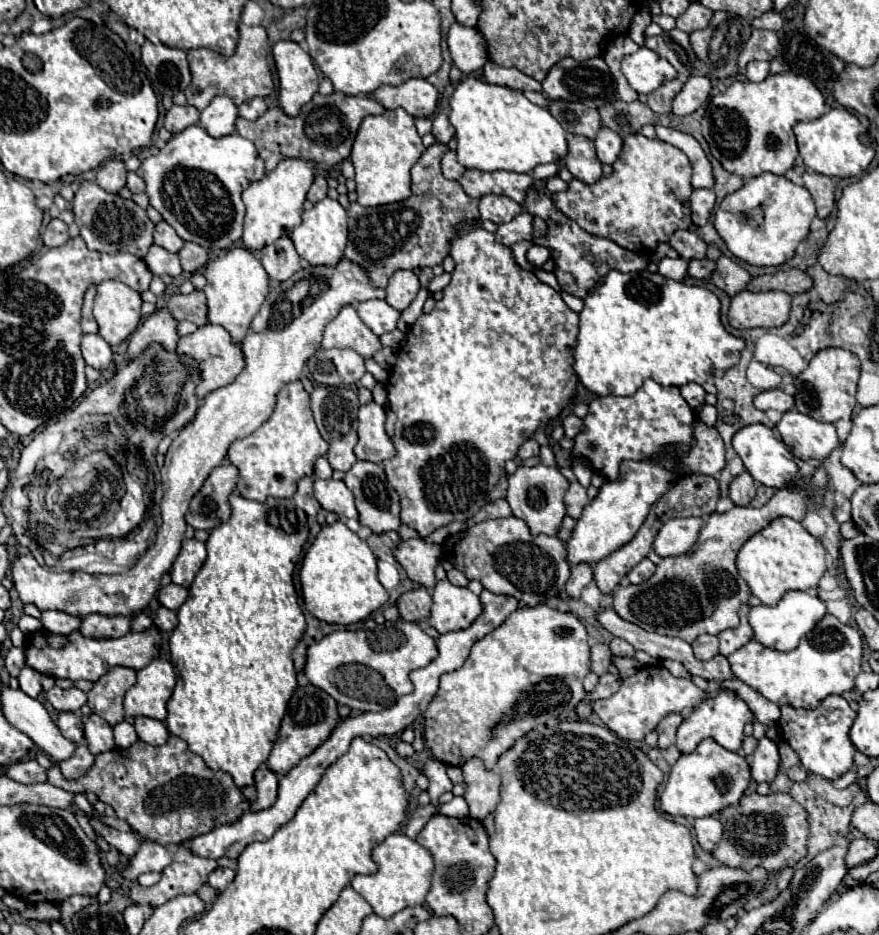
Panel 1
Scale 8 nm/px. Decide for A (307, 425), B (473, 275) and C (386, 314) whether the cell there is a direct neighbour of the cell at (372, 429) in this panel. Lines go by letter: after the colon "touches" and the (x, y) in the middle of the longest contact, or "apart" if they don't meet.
A: apart
B: touches (394, 449)
C: apart

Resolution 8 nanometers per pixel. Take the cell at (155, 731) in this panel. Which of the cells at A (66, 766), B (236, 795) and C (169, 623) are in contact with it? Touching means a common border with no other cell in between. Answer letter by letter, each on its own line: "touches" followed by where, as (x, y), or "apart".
A: apart
B: touches (154, 744)
C: apart

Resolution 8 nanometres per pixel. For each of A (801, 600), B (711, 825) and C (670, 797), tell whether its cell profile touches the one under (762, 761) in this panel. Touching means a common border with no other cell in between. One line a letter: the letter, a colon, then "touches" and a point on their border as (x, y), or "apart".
A: apart
B: apart
C: touches (750, 769)

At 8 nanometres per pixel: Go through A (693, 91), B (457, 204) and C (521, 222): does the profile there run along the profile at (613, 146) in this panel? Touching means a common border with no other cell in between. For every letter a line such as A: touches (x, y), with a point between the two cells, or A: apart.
A: apart
B: apart
C: apart

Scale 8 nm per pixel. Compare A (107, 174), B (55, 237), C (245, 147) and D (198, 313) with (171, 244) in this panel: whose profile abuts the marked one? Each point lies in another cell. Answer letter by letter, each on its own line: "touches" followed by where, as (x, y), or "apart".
A: apart
B: apart
C: touches (174, 230)
D: apart

